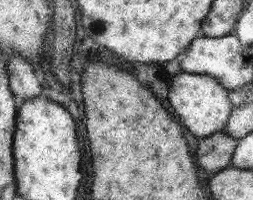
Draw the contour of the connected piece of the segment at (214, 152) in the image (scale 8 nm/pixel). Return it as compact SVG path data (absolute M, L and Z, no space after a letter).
M223 130L201 139L195 153L197 165L209 173L217 173L229 167L229 161L232 161L232 155L236 149L235 143L237 141L231 139L231 136L225 134Z

